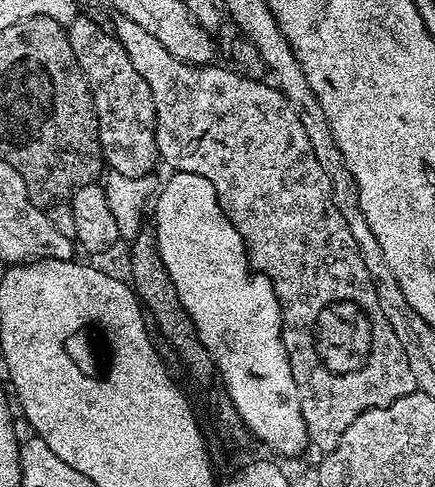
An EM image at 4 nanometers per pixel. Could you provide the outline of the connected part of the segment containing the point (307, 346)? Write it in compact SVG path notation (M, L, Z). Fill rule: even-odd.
M117 17L115 19L114 33L116 39L126 48L126 56L130 56L130 64L134 64L134 70L150 88L150 96L154 100L156 109L156 143L160 153L159 161L164 162L172 172L194 172L198 176L206 176L210 184L214 184L216 199L220 201L220 207L225 216L238 228L238 236L242 236L244 247L248 253L248 265L258 274L265 274L278 296L280 305L280 331L284 347L290 360L290 372L294 376L294 384L298 384L298 396L302 404L302 420L306 420L306 432L311 449L320 450L321 455L328 454L334 448L338 448L338 440L342 440L342 432L362 416L370 408L389 406L394 400L402 396L410 396L417 393L414 372L410 372L410 364L406 364L406 352L402 352L402 344L398 344L398 336L394 336L394 328L386 320L382 308L378 308L378 296L374 292L374 284L370 272L366 272L366 264L362 264L362 256L358 252L358 244L354 244L354 236L350 236L350 228L346 228L346 220L342 220L342 212L338 212L334 204L334 196L330 188L330 179L318 160L314 157L314 148L310 148L310 140L306 137L306 131L302 129L302 123L298 116L294 116L294 108L284 99L284 94L275 85L267 81L254 78L241 78L235 70L209 64L206 66L192 66L189 62L178 60L141 28L134 24L134 20Z

